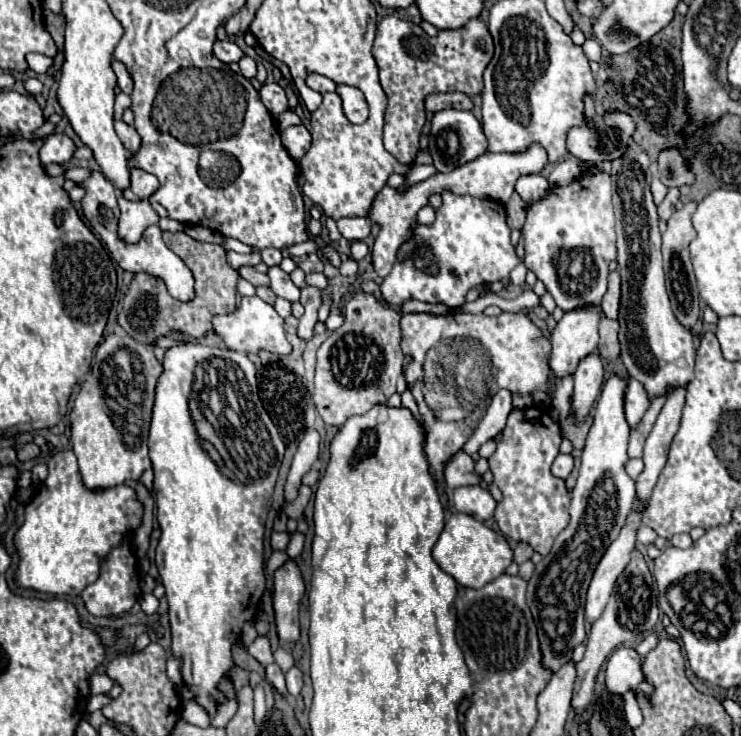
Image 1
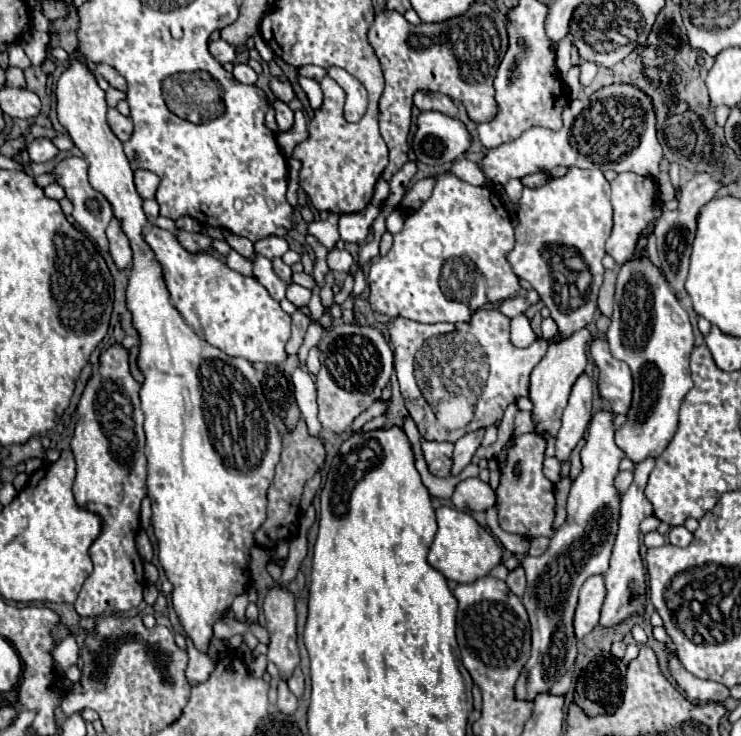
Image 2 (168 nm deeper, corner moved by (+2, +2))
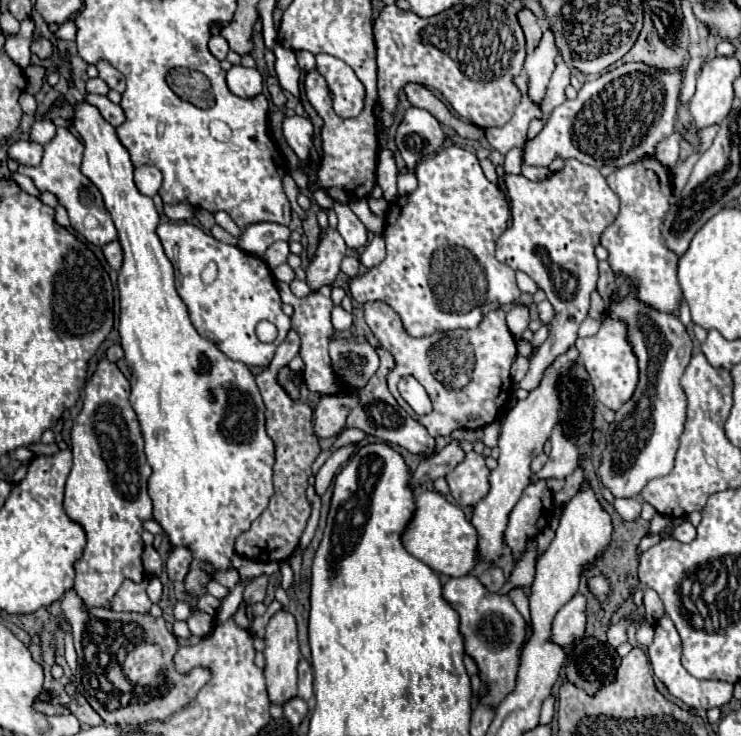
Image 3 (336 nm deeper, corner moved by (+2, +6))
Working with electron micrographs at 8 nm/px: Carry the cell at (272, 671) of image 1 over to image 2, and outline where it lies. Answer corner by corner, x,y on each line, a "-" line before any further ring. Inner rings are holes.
281,680
279,682
279,698
277,698
277,708
287,714
287,716
293,716
297,712
297,706
299,706
299,700
289,692
287,684

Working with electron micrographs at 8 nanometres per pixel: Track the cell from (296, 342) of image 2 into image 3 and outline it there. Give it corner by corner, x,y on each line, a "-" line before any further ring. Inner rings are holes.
291,330
285,338
285,342
277,348
273,362
269,364
267,372
261,372
257,376
257,386
261,390
263,402
267,406
267,432
275,442
275,466
273,466
273,484
275,484
275,494
271,496
269,506
265,508
265,512
251,524
251,528
247,532
243,532
237,538
235,550
237,554
251,558
251,560
259,560
259,562
279,562
279,560
287,560
293,550
299,544
299,538
305,530
311,506
305,498
305,490
307,490
307,478
311,476
311,464
313,460
319,456
321,446
317,436
313,434
313,424
311,424
311,416
309,412
313,412
307,404
299,404
295,400
291,400
285,390
277,384
277,372
279,368
287,366
291,362
291,358
299,352
301,348
301,338
295,330

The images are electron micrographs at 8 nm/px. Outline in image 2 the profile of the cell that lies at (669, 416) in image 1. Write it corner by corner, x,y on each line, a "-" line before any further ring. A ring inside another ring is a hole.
647,458
645,462
635,466
635,480
631,482
629,490
621,498
619,532
617,532
617,540
615,540
615,546
613,546
609,568
603,574
605,588
607,588
607,596
605,596
603,610
601,610
601,624
603,626
617,626
617,624
621,624
623,620
627,620
631,616
643,614
645,570
643,570
643,562
641,562
641,556
639,556
639,524
641,524
643,518
653,514
653,506
649,504
649,500
643,494
647,478
649,478
649,472
653,470
653,464
655,464
655,460

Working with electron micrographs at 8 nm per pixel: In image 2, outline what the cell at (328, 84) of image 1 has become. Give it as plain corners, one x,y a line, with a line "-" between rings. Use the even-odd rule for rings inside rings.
307,64
307,66
301,66
299,68
299,74
301,76
307,76
307,78
315,78
315,80
323,80
323,76
327,74
321,66
313,66
313,64

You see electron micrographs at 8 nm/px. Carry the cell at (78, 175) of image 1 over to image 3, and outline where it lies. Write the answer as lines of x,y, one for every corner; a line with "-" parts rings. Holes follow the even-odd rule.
15,172
15,174
11,174
11,178
13,178
13,180
19,184
19,188
25,190
27,194
31,194
31,196
39,196
39,194
41,194
29,176
23,176
23,174
17,174
17,172

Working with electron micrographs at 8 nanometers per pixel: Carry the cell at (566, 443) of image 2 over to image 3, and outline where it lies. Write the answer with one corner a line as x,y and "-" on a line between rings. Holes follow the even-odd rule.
557,424
553,428
551,434
551,444
553,450
549,454
549,462
545,464
545,468
537,474
533,474
531,480
539,480
539,478
565,478
569,474
575,472
575,468
579,466
579,448
575,444
573,438
569,438
563,430
561,424

